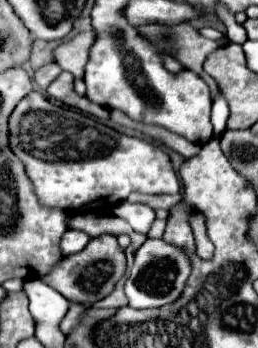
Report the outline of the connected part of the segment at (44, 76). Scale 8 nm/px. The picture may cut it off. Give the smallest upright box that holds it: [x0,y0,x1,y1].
[35,62,63,90]

